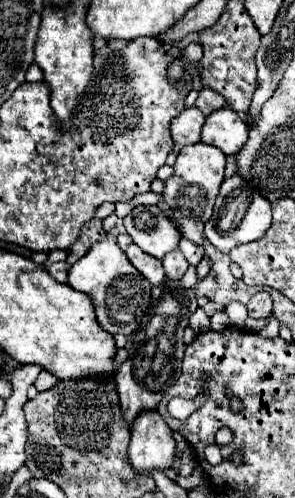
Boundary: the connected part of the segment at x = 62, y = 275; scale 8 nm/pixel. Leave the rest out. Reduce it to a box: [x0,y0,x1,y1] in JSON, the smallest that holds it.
[46,262,70,284]

